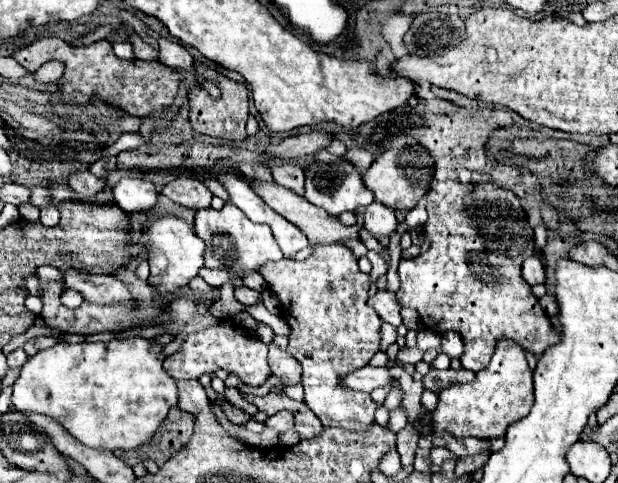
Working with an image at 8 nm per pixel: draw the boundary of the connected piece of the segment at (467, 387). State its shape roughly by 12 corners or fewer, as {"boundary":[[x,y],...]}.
{"boundary":[[512,340],[486,368],[440,392],[440,432],[504,438],[534,404],[532,370]]}

